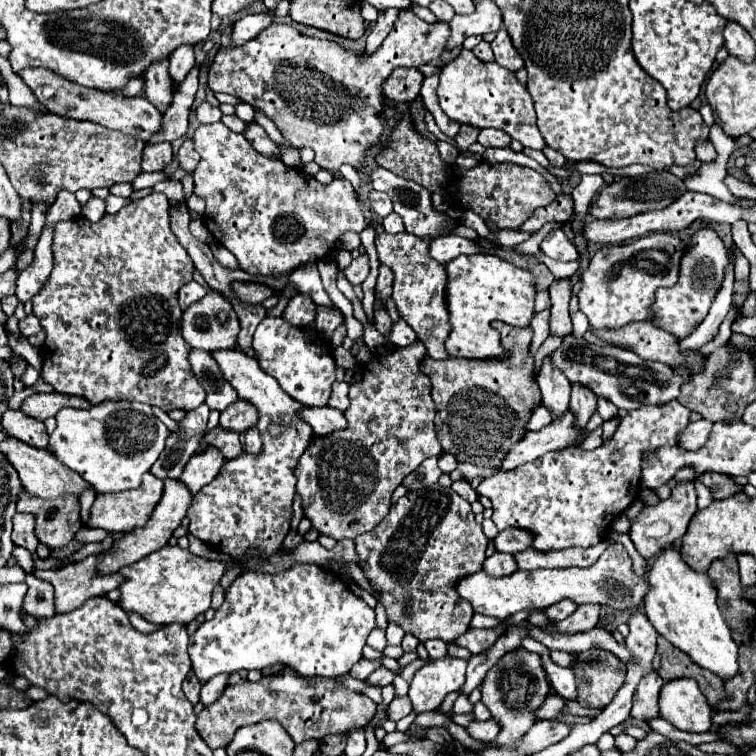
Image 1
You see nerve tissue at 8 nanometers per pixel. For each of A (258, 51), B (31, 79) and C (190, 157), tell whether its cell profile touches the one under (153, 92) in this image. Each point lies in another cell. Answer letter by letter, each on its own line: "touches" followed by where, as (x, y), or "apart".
A: apart
B: touches (152, 105)
C: apart

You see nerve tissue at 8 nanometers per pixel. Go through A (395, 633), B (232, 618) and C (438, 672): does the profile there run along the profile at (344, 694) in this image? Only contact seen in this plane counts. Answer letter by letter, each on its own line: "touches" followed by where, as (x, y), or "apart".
A: apart
B: touches (309, 677)
C: apart

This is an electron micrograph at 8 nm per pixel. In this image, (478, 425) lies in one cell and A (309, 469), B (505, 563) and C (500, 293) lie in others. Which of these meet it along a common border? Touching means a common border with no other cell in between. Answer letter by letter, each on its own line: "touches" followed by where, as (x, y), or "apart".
A: touches (433, 402)
B: apart
C: touches (500, 342)

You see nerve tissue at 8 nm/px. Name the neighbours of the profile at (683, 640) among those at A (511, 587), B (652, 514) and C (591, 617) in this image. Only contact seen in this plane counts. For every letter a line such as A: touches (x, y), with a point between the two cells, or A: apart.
A: touches (647, 593)
B: touches (661, 551)
C: apart

